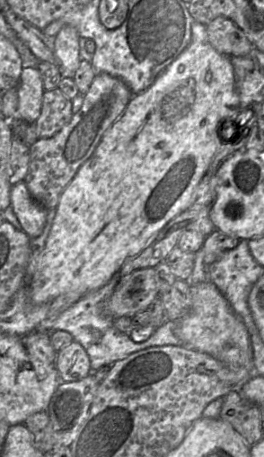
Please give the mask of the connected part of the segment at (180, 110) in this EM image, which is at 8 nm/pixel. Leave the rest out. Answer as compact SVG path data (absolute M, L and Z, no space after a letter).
M194 20L189 45L156 78L154 83L142 93L133 95L125 111L102 137L93 154L80 166L69 185L62 192L56 214L44 247L35 261L34 274L26 280L29 298L35 305L45 304L66 294L78 293L81 297L101 288L119 271L130 258L146 248L157 233L174 217L188 210L195 200L196 189L206 174L213 157L223 143L220 135L221 125L241 111L239 95L235 87L235 76L230 56L218 52L209 42L205 24Z

